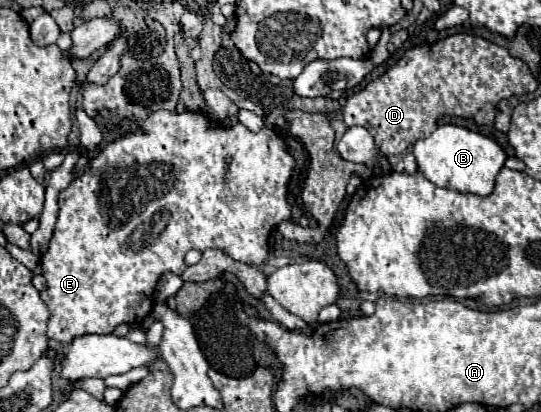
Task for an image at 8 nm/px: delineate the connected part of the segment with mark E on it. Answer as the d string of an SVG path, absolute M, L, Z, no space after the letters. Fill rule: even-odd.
M118 74L112 76L102 86L84 82L82 84L82 96L84 96L84 112L88 112L90 116L96 116L96 112L102 110L102 108L116 110L120 116L130 118L134 126L142 128L144 134L140 134L140 136L138 134L120 136L118 140L108 144L90 162L88 170L82 176L76 176L70 182L70 186L60 192L60 198L58 198L60 214L58 214L58 220L56 220L56 226L54 226L54 234L52 234L48 252L42 256L42 270L44 270L44 278L48 282L48 290L42 292L40 296L42 296L42 300L46 302L46 306L50 308L50 314L52 314L52 318L48 322L48 338L54 338L54 340L62 342L64 346L70 346L74 338L80 338L80 336L86 336L86 334L112 334L112 330L118 324L122 324L122 322L140 324L142 318L152 312L154 286L156 286L158 278L164 272L174 272L174 274L182 276L184 270L186 270L184 256L192 248L196 248L200 252L210 250L210 248L220 248L220 250L226 250L238 262L246 262L246 264L254 264L254 266L264 264L268 254L270 254L270 248L268 248L268 234L270 234L270 230L276 224L280 224L284 220L290 220L290 208L288 208L288 200L286 200L286 186L288 186L288 180L292 176L292 170L294 170L294 158L286 152L284 142L274 134L274 130L262 128L262 132L254 134L248 128L244 128L240 122L234 128L220 128L206 114L194 114L194 112L178 114L178 112L164 112L164 110L160 110L160 112L148 114L146 108L142 108L142 106L138 106L138 104L128 100L128 96L124 94L124 78L118 76ZM226 154L232 156L230 168L226 168L226 164L224 164L224 156Z

